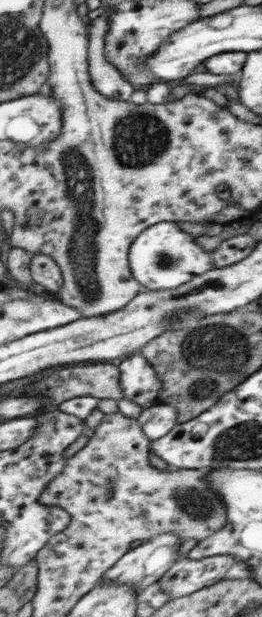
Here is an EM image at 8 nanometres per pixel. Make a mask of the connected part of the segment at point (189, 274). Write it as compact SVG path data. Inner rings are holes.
M160 222L142 231L129 248L129 265L132 276L143 289L152 291L176 290L215 269L212 252L203 251L194 235L182 231L176 222Z

